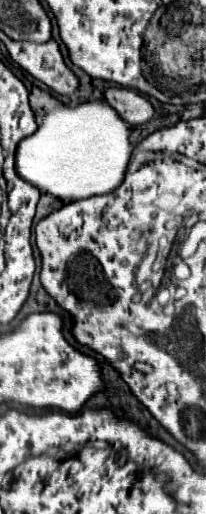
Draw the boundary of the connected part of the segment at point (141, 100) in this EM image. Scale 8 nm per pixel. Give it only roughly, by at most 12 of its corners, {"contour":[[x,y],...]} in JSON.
{"contour":[[128,88],[106,92],[130,125],[146,124],[154,108],[146,96]]}

